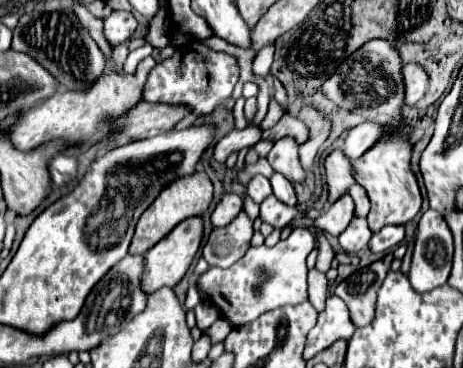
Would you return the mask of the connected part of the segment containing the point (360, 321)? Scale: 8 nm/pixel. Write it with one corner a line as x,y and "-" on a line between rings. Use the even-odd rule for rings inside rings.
387,253
383,259
371,263
369,267
357,269
353,275
349,275
345,281
341,281
335,289
335,295
339,295
345,305
349,307
351,321
357,327
365,327
375,317
375,301
377,291
389,273
393,255

